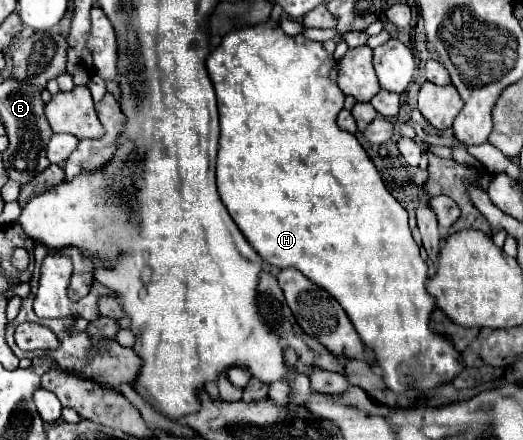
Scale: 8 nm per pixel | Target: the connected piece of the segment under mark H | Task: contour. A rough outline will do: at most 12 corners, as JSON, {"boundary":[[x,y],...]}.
{"boundary":[[274,21],[206,59],[216,183],[324,287],[384,383],[464,367],[406,209],[336,125],[334,57]]}

